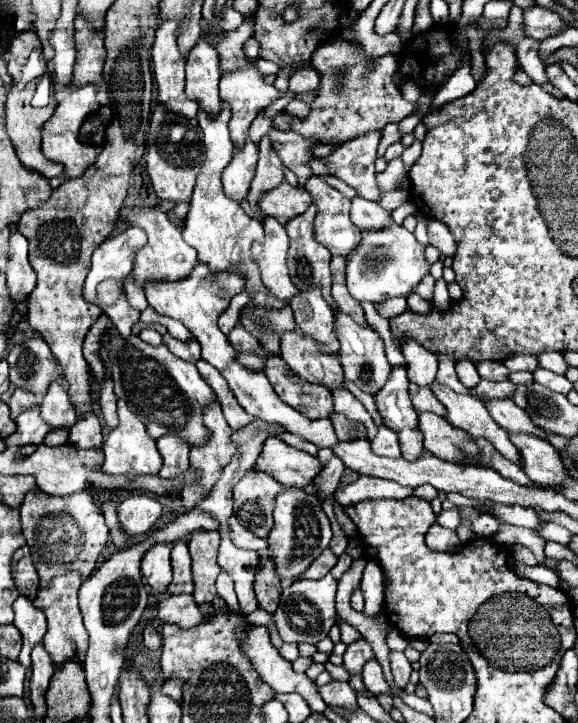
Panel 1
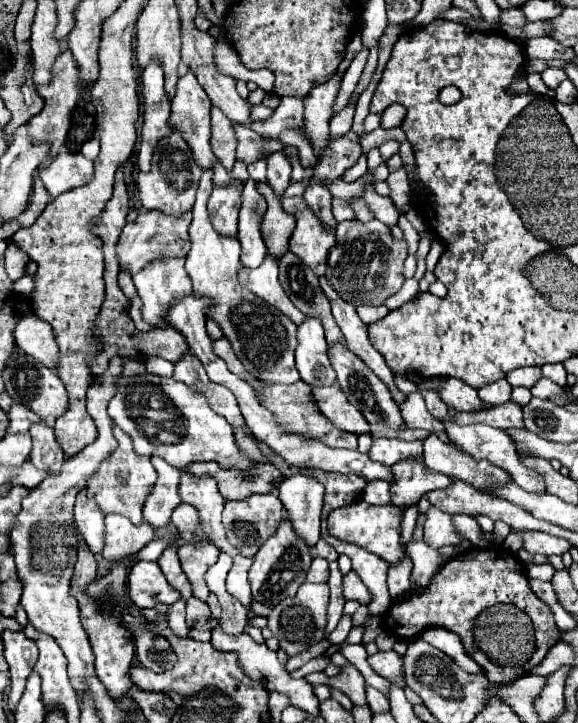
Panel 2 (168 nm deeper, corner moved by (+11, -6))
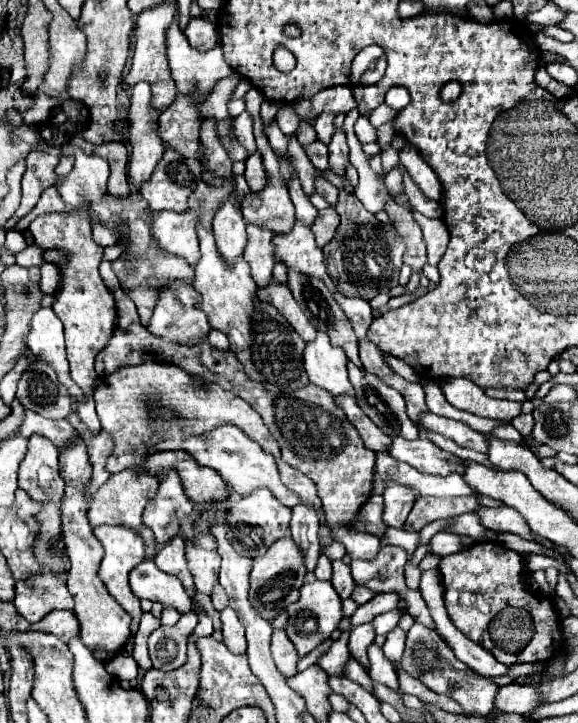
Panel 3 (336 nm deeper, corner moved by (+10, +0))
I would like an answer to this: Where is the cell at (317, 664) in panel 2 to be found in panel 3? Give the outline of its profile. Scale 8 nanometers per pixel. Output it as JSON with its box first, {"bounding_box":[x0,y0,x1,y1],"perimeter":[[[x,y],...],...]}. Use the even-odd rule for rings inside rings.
{"bounding_box":[316,630,350,674],"perimeter":[[[350,630],[342,632],[342,636],[336,642],[332,642],[330,650],[326,654],[322,654],[318,658],[318,662],[316,662],[328,674],[330,672],[342,672],[344,670],[344,664],[350,660],[350,652],[348,652],[348,632]]]}

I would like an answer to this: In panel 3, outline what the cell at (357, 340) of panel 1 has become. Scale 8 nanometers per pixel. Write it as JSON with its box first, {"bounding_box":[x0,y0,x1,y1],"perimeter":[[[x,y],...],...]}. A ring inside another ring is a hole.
{"bounding_box":[348,362,418,440],"perimeter":[[[348,362],[348,374],[350,374],[350,384],[354,386],[354,398],[356,398],[358,406],[376,426],[380,426],[392,438],[396,438],[396,436],[402,436],[406,440],[418,438],[418,424],[408,418],[404,398],[400,396],[398,390],[386,386],[378,376],[368,374],[364,368],[358,368],[352,362]]]}

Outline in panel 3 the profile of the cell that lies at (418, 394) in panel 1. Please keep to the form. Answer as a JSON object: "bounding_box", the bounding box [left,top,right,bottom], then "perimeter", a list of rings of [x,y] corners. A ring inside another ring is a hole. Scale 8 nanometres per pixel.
{"bounding_box":[418,412,488,452],"perimeter":[[[422,412],[418,424],[422,428],[434,430],[434,432],[438,432],[438,434],[454,440],[462,448],[470,448],[470,450],[478,450],[478,452],[486,452],[486,448],[488,448],[486,436],[480,434],[480,432],[476,432],[476,430],[472,430],[464,422],[442,418],[442,416],[436,416],[432,412]]]}

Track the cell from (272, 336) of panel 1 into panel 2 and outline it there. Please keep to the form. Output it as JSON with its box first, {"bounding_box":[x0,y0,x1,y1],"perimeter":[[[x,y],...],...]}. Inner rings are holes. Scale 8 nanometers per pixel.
{"bounding_box":[185,170,301,384],"perimeter":[[[205,170],[197,188],[193,210],[191,210],[193,212],[193,222],[189,228],[191,250],[187,256],[185,270],[193,282],[193,292],[195,296],[211,298],[211,304],[205,312],[207,318],[219,324],[219,328],[223,330],[223,336],[231,342],[237,358],[243,362],[249,374],[253,374],[253,378],[263,380],[263,382],[275,382],[275,384],[299,382],[301,378],[295,368],[297,326],[277,308],[271,308],[265,300],[253,296],[249,290],[245,290],[239,284],[237,280],[237,274],[241,270],[239,240],[217,234],[207,214],[207,200],[213,190],[211,178],[213,178],[213,172]]]}

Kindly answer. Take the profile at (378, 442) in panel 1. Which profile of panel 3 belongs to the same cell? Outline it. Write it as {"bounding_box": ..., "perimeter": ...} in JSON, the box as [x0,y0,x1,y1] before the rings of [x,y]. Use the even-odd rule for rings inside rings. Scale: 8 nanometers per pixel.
{"bounding_box":[388,438,462,476],"perimeter":[[[394,438],[388,448],[388,454],[400,462],[414,466],[422,474],[438,474],[438,476],[446,476],[452,472],[462,474],[462,460],[452,456],[450,452],[440,450],[430,440]],[[446,456],[450,456],[450,460],[446,460]]]}

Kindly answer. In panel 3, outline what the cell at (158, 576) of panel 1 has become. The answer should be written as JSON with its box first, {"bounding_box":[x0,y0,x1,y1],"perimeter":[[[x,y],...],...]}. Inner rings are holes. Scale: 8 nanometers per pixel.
{"bounding_box":[130,560,192,612],"perimeter":[[[144,560],[130,572],[130,588],[138,598],[172,606],[178,612],[192,610],[190,596],[186,594],[182,582],[176,576],[162,572],[154,560]]]}

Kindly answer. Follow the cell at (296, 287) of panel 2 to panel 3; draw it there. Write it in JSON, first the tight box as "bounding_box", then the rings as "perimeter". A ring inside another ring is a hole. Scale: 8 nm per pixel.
{"bounding_box":[288,268,362,368],"perimeter":[[[288,268],[288,288],[294,294],[296,302],[300,304],[300,308],[306,312],[308,320],[314,324],[314,328],[328,332],[330,342],[334,346],[340,346],[346,352],[348,360],[352,360],[356,366],[362,368],[362,362],[358,360],[358,338],[352,330],[352,324],[346,318],[346,314],[342,312],[342,308],[338,306],[338,302],[334,300],[334,294],[326,288],[326,284],[318,278],[312,278],[312,276],[306,276],[306,274],[300,274],[300,272],[294,272],[292,268]]]}

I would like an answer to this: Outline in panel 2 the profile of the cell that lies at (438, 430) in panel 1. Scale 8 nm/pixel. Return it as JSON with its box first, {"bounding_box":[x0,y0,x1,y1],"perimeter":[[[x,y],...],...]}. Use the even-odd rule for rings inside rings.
{"bounding_box":[423,434,511,492],"perimeter":[[[435,434],[423,440],[423,458],[425,466],[433,472],[447,474],[455,480],[469,482],[477,490],[485,492],[485,486],[495,486],[497,482],[511,482],[505,470],[493,466],[491,462],[475,462],[469,454],[465,454],[459,446],[441,442]]]}

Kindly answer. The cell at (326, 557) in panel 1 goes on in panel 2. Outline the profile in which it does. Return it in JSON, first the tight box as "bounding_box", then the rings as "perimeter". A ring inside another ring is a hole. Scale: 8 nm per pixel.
{"bounding_box":[307,558,329,582],"perimeter":[[[315,558],[307,572],[307,582],[327,582],[327,578],[329,578],[329,562],[323,558]]]}

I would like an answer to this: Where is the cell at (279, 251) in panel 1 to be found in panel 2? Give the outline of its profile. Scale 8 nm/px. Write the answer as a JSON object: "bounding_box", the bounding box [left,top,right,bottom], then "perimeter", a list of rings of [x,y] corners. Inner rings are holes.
{"bounding_box":[239,256,305,326],"perimeter":[[[267,256],[265,262],[255,268],[255,270],[249,270],[249,268],[243,268],[239,272],[239,282],[251,290],[253,294],[257,294],[259,298],[263,298],[267,304],[275,306],[277,310],[281,310],[287,318],[291,318],[297,326],[299,322],[305,322],[305,314],[301,314],[293,304],[291,300],[287,298],[285,290],[281,288],[279,284],[279,278],[277,278],[277,262]]]}

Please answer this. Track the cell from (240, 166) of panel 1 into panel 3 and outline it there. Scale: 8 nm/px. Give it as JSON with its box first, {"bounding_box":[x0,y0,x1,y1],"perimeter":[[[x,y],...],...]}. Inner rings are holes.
{"bounding_box":[212,200,246,260],"perimeter":[[[224,200],[214,214],[212,230],[218,240],[218,250],[226,260],[236,260],[246,248],[246,222],[234,200]]]}

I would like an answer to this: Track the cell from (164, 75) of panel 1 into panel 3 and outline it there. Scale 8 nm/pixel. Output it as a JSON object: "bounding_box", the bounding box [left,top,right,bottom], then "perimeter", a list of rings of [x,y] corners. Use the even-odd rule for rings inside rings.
{"bounding_box":[130,82,164,188],"perimeter":[[[138,82],[132,88],[132,100],[130,100],[130,144],[132,144],[132,156],[130,156],[130,178],[136,188],[140,188],[142,180],[154,172],[158,160],[164,152],[164,142],[158,136],[158,116],[160,110],[156,110],[152,104],[152,90],[148,82]]]}

